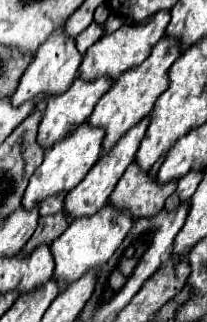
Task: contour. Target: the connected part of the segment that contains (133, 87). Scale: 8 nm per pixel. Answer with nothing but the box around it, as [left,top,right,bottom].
[88,36,182,152]

